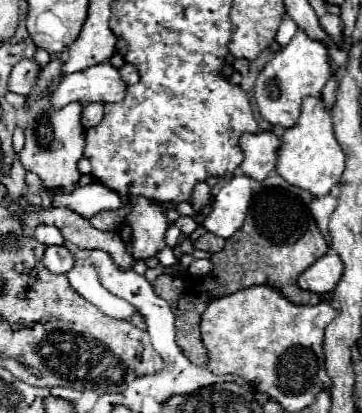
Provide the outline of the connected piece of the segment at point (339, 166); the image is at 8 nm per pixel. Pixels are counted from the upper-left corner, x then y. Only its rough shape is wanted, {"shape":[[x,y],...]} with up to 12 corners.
{"shape":[[306,97],[282,135],[276,171],[324,197],[344,153],[320,97]]}

